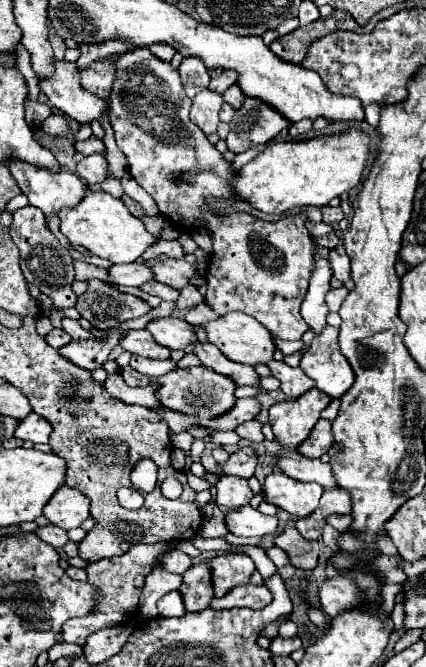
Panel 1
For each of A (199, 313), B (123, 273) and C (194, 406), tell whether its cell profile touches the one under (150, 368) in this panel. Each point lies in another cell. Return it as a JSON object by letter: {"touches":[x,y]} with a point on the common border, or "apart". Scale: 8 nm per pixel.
{"A":"apart","B":"apart","C":{"touches":[151,376]}}

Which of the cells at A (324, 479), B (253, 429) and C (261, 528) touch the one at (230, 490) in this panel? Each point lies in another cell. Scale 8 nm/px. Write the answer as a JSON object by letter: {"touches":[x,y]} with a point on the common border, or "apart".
{"A":"apart","B":"apart","C":{"touches":[238,508]}}

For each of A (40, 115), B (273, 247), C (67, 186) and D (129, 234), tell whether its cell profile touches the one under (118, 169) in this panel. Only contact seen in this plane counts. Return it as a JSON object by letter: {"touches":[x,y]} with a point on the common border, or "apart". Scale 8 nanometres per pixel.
{"A":"apart","B":{"touches":[116,142]},"C":"apart","D":"apart"}

